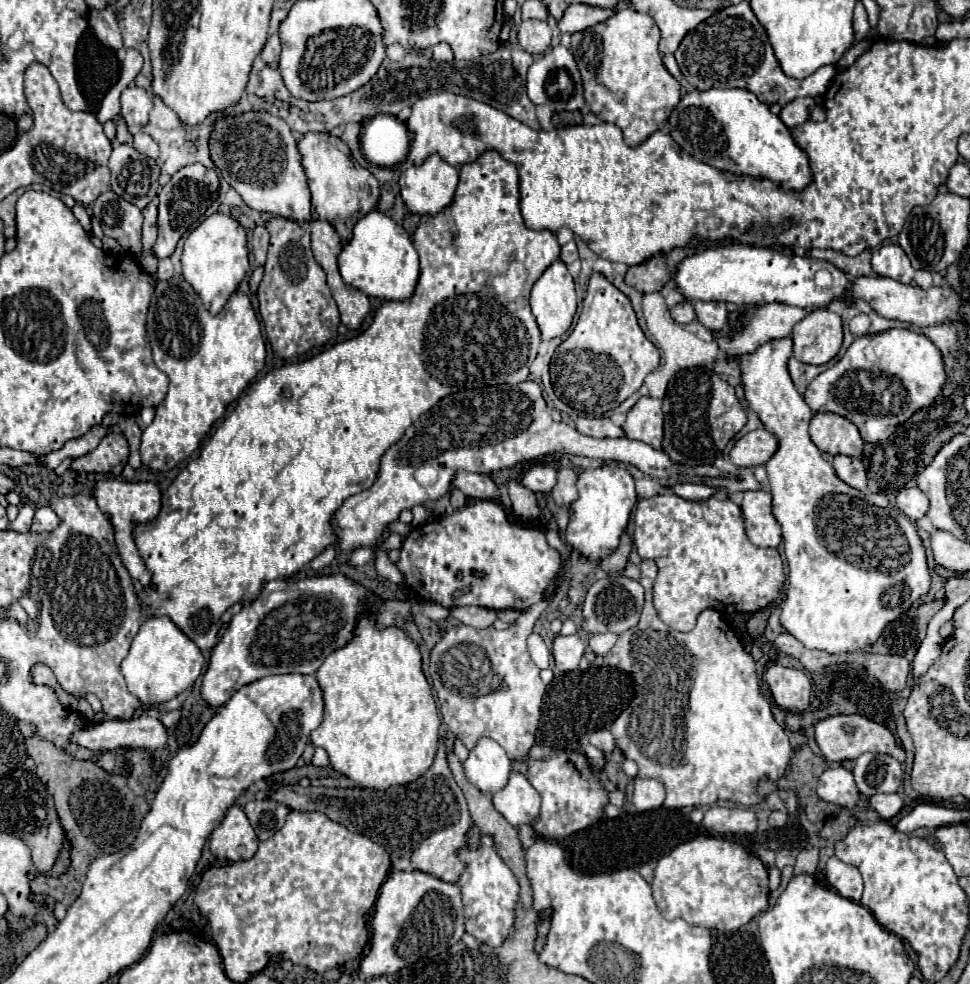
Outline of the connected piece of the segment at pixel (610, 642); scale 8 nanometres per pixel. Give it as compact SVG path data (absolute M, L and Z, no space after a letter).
M594 634L590 636L588 644L596 656L604 656L616 642L616 634Z

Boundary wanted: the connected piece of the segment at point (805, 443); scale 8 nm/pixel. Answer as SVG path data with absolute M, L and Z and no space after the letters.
M784 338L760 346L754 354L734 358L742 368L742 382L750 408L780 440L776 454L766 464L772 490L772 514L782 526L784 552L790 570L790 586L782 604L780 624L810 650L824 650L828 654L864 650L880 638L886 624L896 620L916 598L928 592L930 572L926 566L926 552L916 526L892 506L884 494L862 492L848 486L836 476L832 464L822 458L822 452L808 436L812 410L804 396L796 392L786 368L790 354L792 342L790 338Z

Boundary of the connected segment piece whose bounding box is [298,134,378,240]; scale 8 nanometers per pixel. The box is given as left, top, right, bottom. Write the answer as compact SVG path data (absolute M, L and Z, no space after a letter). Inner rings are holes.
M306 134L302 140L298 140L298 150L302 156L302 168L308 176L312 206L316 208L318 218L334 224L340 238L348 240L348 236L352 234L352 224L356 222L350 218L362 216L364 212L370 212L376 206L374 204L378 200L376 178L372 174L360 174L354 168L348 146L340 138L334 138L330 134Z

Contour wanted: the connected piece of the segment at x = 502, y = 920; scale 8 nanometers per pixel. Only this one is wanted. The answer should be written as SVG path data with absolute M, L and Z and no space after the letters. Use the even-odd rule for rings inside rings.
M482 836L480 850L462 850L460 860L466 864L458 886L462 890L464 900L464 916L466 916L466 932L476 936L482 944L498 946L508 932L512 932L514 924L514 904L518 898L518 884L512 876L510 868L496 856L494 842L488 836Z

